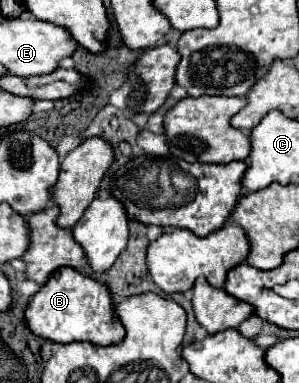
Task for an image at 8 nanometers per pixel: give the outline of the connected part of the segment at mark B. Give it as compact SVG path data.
M57 268L49 280L41 286L37 294L31 296L25 308L25 326L35 334L51 342L91 342L97 346L107 346L123 336L123 326L113 314L113 304L109 292L99 280L79 274L73 268Z

